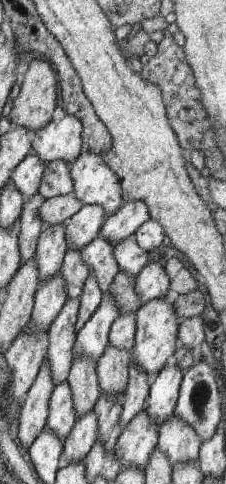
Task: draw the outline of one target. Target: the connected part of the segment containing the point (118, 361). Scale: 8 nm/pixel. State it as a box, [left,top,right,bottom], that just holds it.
[96,346,131,396]

